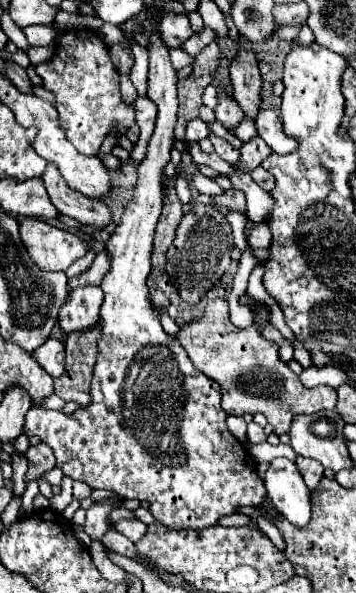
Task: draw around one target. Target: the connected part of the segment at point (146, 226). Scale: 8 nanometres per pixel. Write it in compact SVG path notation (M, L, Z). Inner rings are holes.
M155 33L151 37L151 49L149 49L149 85L147 85L147 97L151 97L151 101L157 105L159 113L157 113L157 125L155 125L155 131L149 139L149 147L147 147L147 155L145 159L139 163L137 167L137 173L139 173L139 179L135 183L135 189L133 189L133 197L129 201L129 205L125 207L125 213L123 213L123 219L121 223L117 225L117 229L111 233L111 239L105 247L105 251L109 253L111 257L111 269L109 273L105 275L103 283L101 283L101 289L105 293L105 299L103 299L103 307L101 307L101 337L97 341L99 345L99 357L97 357L97 363L95 363L95 373L93 373L93 381L91 381L91 403L89 407L81 407L77 409L73 415L65 415L65 413L59 413L59 411L51 411L51 409L45 409L45 407L31 407L27 411L27 417L25 417L25 435L31 437L31 435L37 435L41 439L41 443L49 445L53 449L53 455L55 455L55 467L59 467L63 471L65 477L71 477L75 481L83 481L87 483L91 489L109 489L121 497L127 497L127 499L139 499L139 501L147 501L149 507L151 507L151 513L157 521L163 521L163 525L167 527L177 527L177 529L185 529L185 527L191 527L191 529L201 529L201 527L207 527L207 525L215 525L219 517L223 515L231 515L239 505L259 505L263 503L265 499L265 487L261 483L261 479L255 475L255 459L251 455L247 455L243 443L239 443L227 429L227 413L221 409L221 389L219 389L219 383L215 383L213 379L205 377L199 369L195 369L195 365L191 363L191 359L187 357L185 349L179 345L179 341L175 341L173 337L169 337L161 323L159 323L159 313L155 311L155 307L151 305L151 297L149 297L149 289L147 289L147 277L149 277L149 271L151 271L151 249L153 249L153 231L155 231L155 225L157 225L157 219L161 215L161 209L163 209L163 169L165 165L169 163L169 157L171 157L171 149L173 149L173 141L175 141L175 121L177 121L177 107L179 107L179 101L177 101L177 71L173 69L171 65L171 59L169 59L169 49L165 47L165 43L161 41L161 37Z

